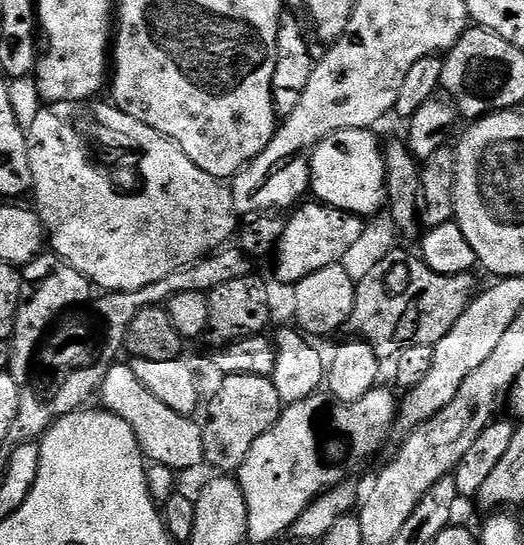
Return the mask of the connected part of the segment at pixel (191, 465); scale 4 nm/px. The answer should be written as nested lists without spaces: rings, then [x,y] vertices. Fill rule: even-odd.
[[[116,363],[104,375],[98,392],[98,400],[103,400],[102,408],[108,413],[117,415],[129,425],[137,439],[139,449],[148,462],[180,471],[180,469],[195,469],[204,464],[202,424],[194,416],[177,415],[177,411],[165,407],[161,399],[153,399],[141,383],[133,375],[130,364]],[[196,420],[196,421],[195,421]]]

